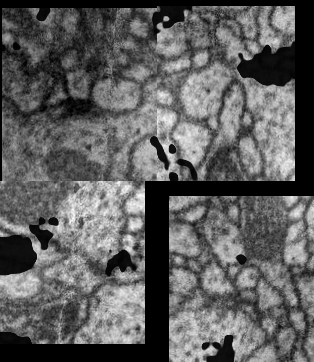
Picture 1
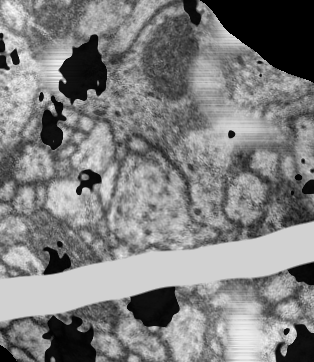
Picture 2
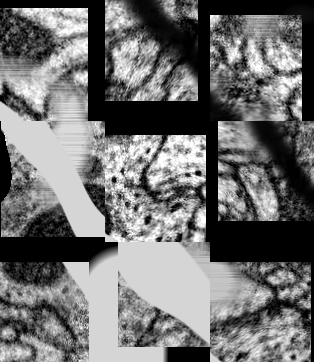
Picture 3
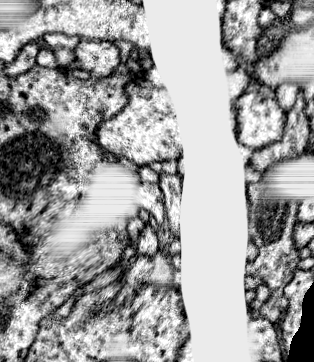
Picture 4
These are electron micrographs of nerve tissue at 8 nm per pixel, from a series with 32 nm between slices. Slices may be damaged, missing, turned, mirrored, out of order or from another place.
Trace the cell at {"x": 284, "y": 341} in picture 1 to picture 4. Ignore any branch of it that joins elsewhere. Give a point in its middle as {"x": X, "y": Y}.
{"x": 273, "y": 209}

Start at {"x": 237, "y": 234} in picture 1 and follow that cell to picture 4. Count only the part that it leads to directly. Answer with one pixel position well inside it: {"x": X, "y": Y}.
{"x": 172, "y": 194}

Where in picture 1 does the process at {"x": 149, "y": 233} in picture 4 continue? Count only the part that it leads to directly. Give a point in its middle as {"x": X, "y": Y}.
{"x": 182, "y": 282}

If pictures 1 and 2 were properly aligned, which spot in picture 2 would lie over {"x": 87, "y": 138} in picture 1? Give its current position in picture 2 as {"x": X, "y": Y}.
{"x": 214, "y": 145}

